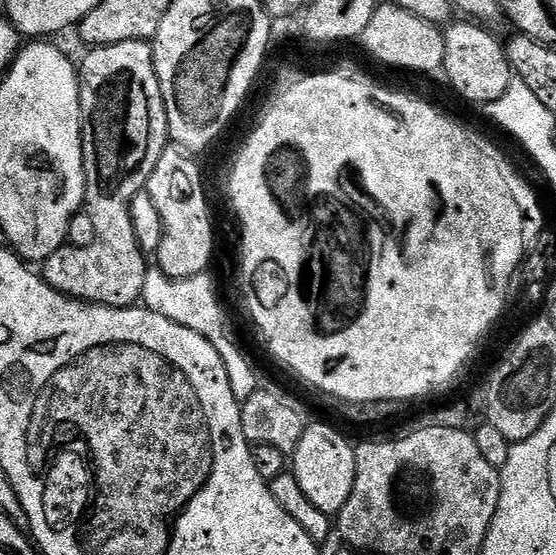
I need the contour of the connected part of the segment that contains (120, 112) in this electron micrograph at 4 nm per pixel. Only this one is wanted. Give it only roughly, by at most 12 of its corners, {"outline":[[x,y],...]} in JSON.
{"outline":[[151,44],[78,65],[95,240],[41,275],[62,296],[140,303],[131,221],[169,146]]}

